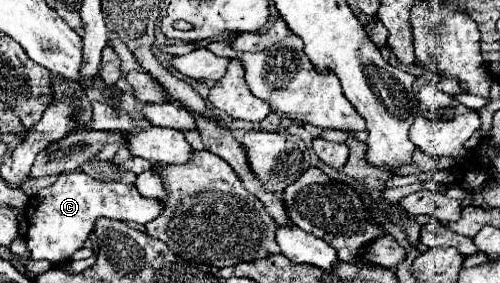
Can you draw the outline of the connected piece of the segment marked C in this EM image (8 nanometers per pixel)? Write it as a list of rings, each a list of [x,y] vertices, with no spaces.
[[[153,169],[137,175],[135,185],[123,185],[117,181],[111,183],[95,181],[83,171],[59,175],[55,185],[41,189],[35,197],[29,199],[29,205],[25,209],[25,219],[29,223],[29,235],[25,237],[29,259],[47,260],[52,264],[66,263],[77,249],[83,247],[85,239],[93,231],[95,219],[109,217],[109,219],[121,219],[145,225],[147,221],[155,219],[155,215],[161,211],[159,201],[165,201],[165,197],[167,193],[163,189],[161,177],[157,177]]]

